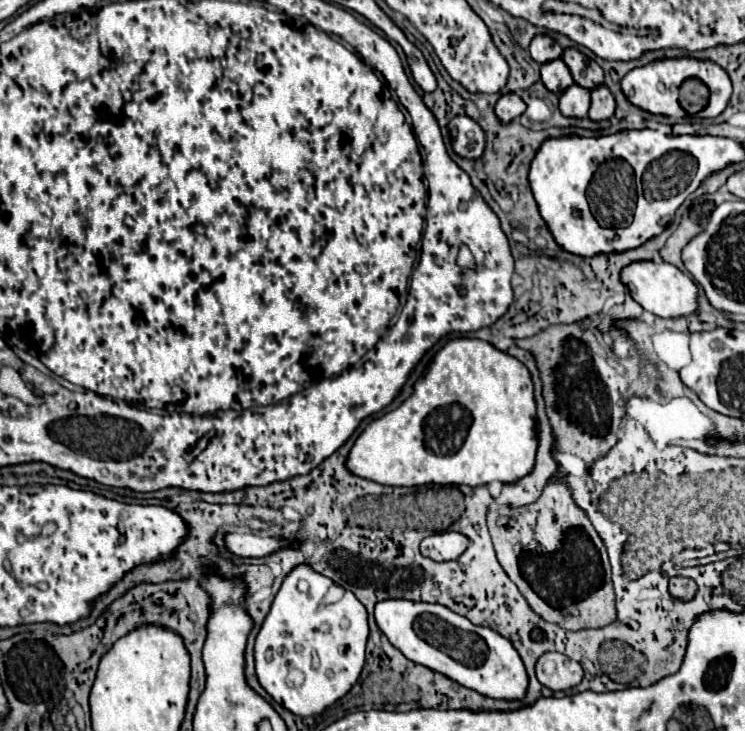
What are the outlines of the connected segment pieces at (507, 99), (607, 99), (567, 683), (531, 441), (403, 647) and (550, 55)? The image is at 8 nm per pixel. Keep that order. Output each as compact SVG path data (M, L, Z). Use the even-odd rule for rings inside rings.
M516 93L502 95L498 99L498 103L496 103L496 115L504 123L510 123L512 119L520 117L524 113L524 109L526 109L526 105L524 105L524 101Z
M600 85L592 91L592 105L590 105L590 113L588 117L592 121L606 121L610 117L614 117L614 99L612 99L612 93L608 91L606 85Z
M558 651L544 653L536 663L538 681L550 687L552 691L564 691L578 685L582 681L582 675L584 673L580 663Z
M450 339L432 359L428 373L416 381L414 393L410 399L406 399L398 409L386 413L384 417L372 421L364 433L356 439L354 447L350 449L346 467L364 479L372 479L382 485L406 485L406 487L416 487L416 485L428 485L428 483L438 483L438 485L468 485L468 487L480 487L490 481L500 481L500 483L516 483L522 477L530 475L534 469L534 459L538 451L538 437L536 437L536 403L534 403L534 383L530 379L530 371L526 369L524 363L520 363L516 357L498 351L486 341L480 339ZM456 439L462 439L460 445L456 445Z
M388 599L376 605L376 623L390 643L410 661L438 671L452 681L494 699L522 699L528 687L528 675L518 651L500 633L472 625L466 617L452 613L438 603L412 603L406 599Z
M538 35L538 37L534 37L528 51L530 51L532 59L534 59L536 63L540 63L540 65L550 63L550 61L562 57L562 47L560 47L554 39L550 39L548 35Z

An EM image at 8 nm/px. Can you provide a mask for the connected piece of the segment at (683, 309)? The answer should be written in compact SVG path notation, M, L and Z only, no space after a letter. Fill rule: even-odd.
M664 261L632 263L622 271L622 281L630 289L630 295L634 297L634 301L640 303L648 313L654 313L656 317L676 319L676 317L688 317L698 311L698 291L700 291L698 285L670 263L664 263Z

